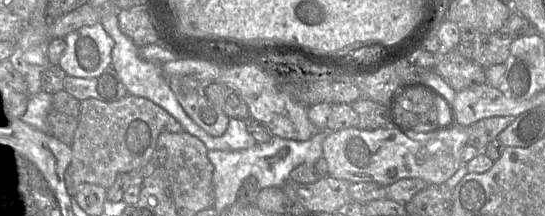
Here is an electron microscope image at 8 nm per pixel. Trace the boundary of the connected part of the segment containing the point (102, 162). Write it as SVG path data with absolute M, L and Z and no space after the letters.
M125 95L117 101L104 102L95 98L80 101L79 120L71 145L72 158L64 173L70 196L84 183L109 188L118 174L145 165L152 156L159 135L163 132L186 132L167 111L152 101Z

